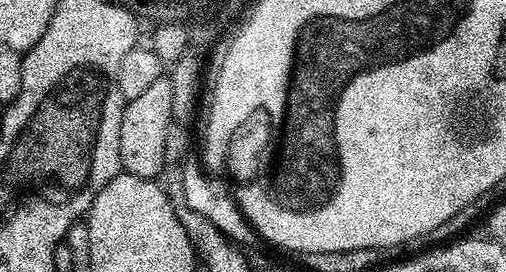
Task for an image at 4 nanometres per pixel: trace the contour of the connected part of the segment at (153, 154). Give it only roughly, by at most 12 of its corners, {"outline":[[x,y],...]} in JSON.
{"outline":[[171,82],[125,105],[122,169],[157,180],[171,152]]}

